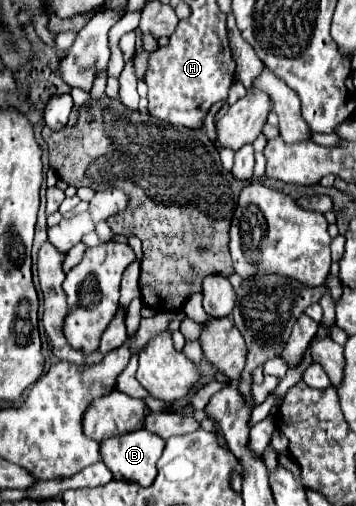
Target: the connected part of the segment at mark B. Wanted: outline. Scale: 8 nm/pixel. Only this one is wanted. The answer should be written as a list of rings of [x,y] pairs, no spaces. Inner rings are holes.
[[[146,428],[134,430],[134,434],[124,434],[122,438],[108,438],[100,444],[100,454],[104,464],[114,472],[114,480],[128,480],[140,486],[150,486],[156,478],[156,462],[162,456],[164,440],[150,434]]]

